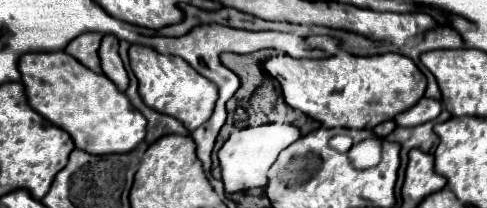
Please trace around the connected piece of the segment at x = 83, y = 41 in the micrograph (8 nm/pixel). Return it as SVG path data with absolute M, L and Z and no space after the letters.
M86 32L86 34L76 36L64 50L70 56L74 56L78 62L82 62L86 68L90 68L94 72L102 72L100 70L100 58L98 58L100 40L102 40L102 34Z

